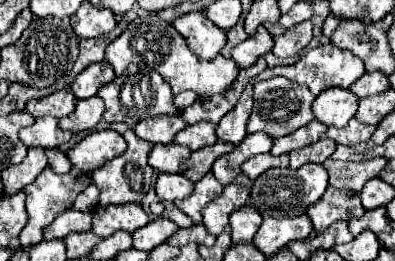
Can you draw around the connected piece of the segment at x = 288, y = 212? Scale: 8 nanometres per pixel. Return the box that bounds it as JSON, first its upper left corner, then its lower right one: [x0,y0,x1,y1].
[250,163,328,219]

